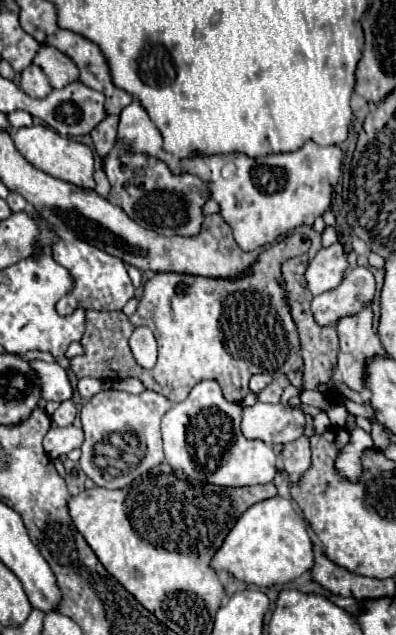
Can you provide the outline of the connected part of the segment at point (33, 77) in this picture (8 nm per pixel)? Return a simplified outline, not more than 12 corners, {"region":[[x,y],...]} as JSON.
{"region":[[38,65],[22,71],[20,89],[46,97],[52,85]]}

